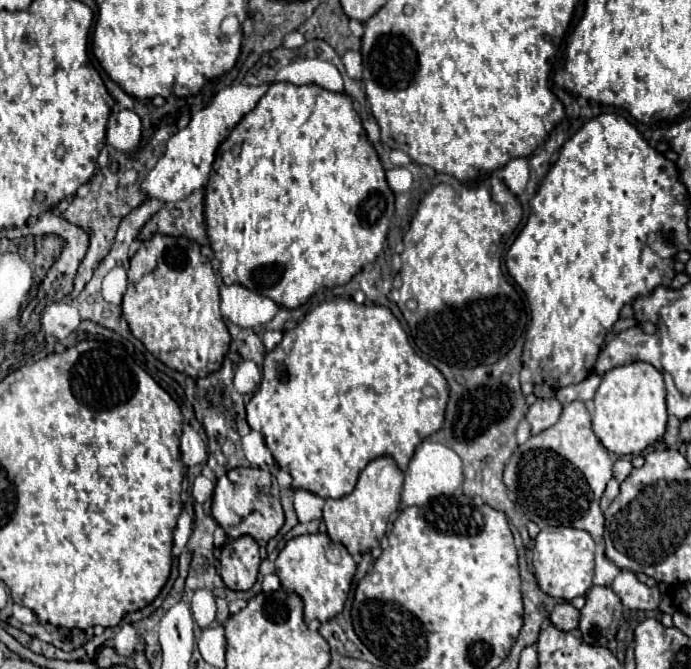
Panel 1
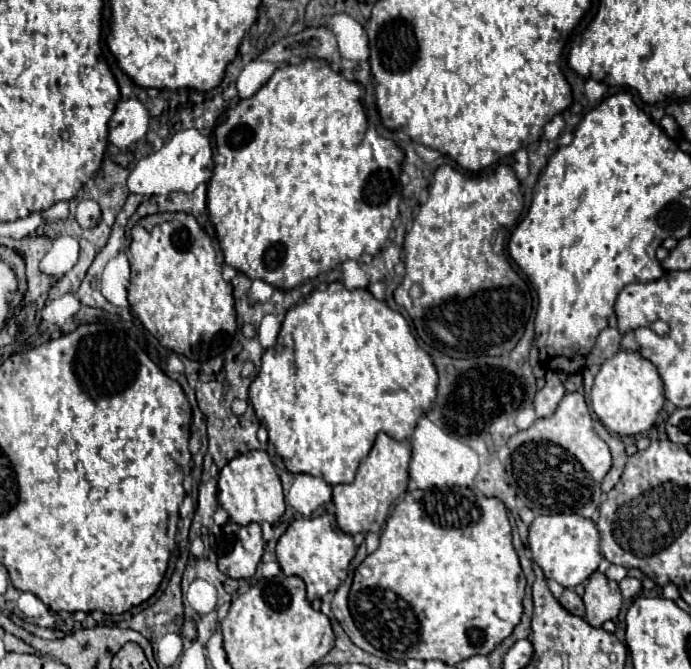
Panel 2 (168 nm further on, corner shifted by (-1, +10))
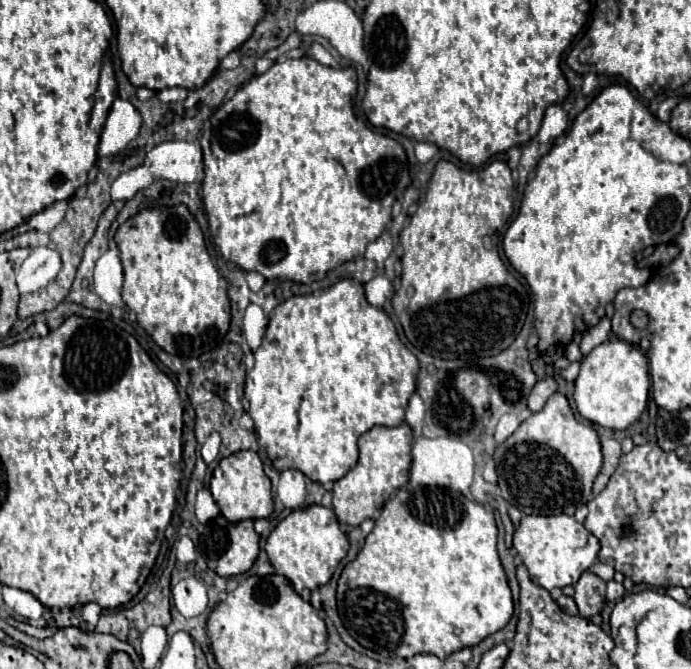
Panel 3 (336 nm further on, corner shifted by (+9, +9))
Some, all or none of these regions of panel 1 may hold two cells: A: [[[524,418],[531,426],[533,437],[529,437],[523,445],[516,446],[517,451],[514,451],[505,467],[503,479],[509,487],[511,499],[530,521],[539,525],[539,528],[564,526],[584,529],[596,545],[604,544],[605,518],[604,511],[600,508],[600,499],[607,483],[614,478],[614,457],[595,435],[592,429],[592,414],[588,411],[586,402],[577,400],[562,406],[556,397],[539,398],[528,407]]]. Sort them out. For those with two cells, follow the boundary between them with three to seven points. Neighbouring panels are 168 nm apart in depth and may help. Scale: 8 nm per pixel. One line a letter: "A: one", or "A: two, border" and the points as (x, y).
A: two, border (562, 406), (556, 421), (551, 426), (533, 435)

